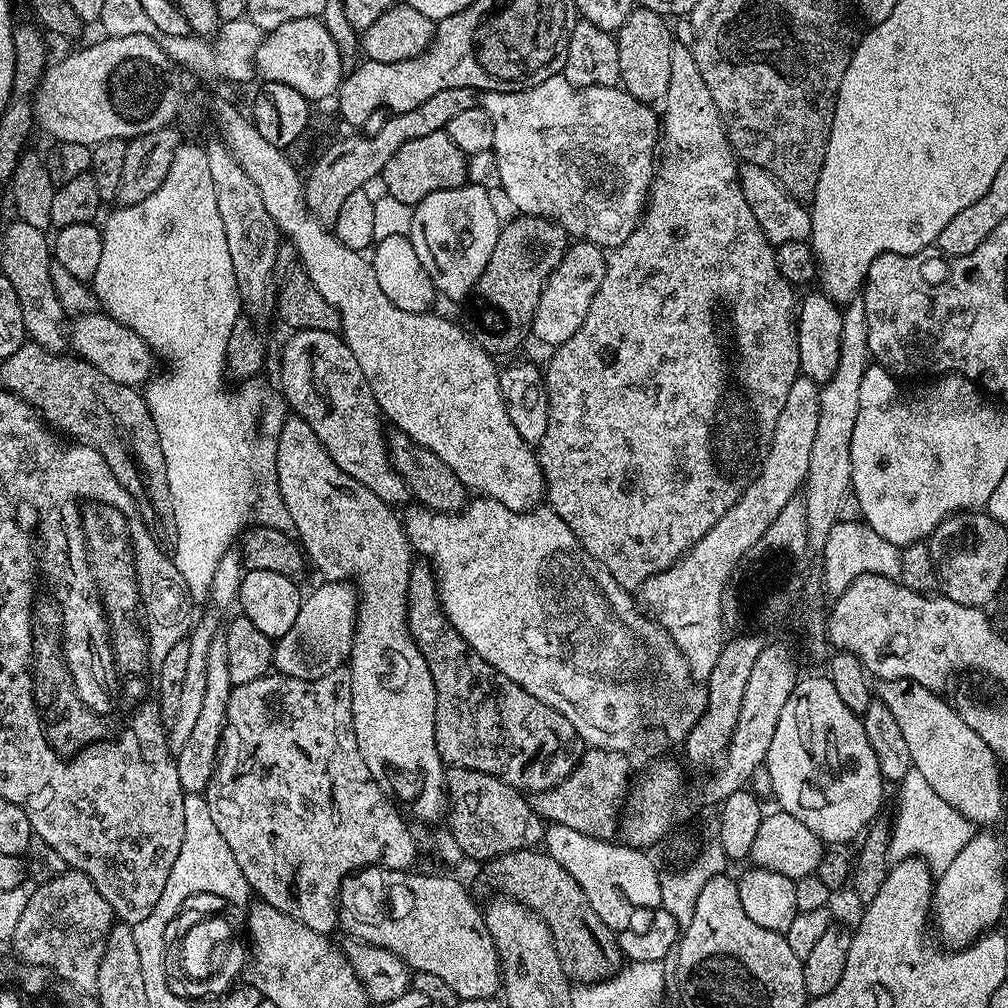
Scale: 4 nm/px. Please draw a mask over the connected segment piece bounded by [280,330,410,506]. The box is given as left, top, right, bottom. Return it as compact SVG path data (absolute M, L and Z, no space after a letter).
M296 330L289 336L292 337L280 352L280 388L285 402L318 434L318 442L334 458L338 470L346 470L354 482L374 490L382 502L400 506L410 493L404 479L392 469L380 407L343 335L326 330Z

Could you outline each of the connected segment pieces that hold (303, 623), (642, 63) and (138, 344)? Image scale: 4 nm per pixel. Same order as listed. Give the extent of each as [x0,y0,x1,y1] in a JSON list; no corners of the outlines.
[[272,582,357,680],[615,6,674,106],[70,310,158,389]]

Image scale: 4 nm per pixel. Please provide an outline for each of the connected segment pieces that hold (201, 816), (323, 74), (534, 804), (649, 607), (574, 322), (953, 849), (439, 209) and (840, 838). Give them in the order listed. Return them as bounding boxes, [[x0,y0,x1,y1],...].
[[131,792,240,969],[255,16,346,102],[530,748,634,841],[638,377,821,682],[531,242,607,346],[890,768,974,875],[412,182,502,300],[766,674,886,846]]

